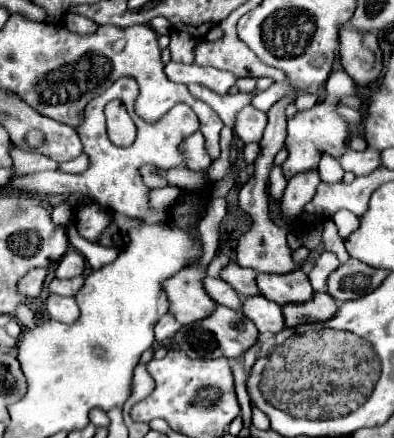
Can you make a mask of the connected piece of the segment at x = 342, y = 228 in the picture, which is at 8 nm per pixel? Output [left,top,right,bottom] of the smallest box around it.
[331,210,359,240]

